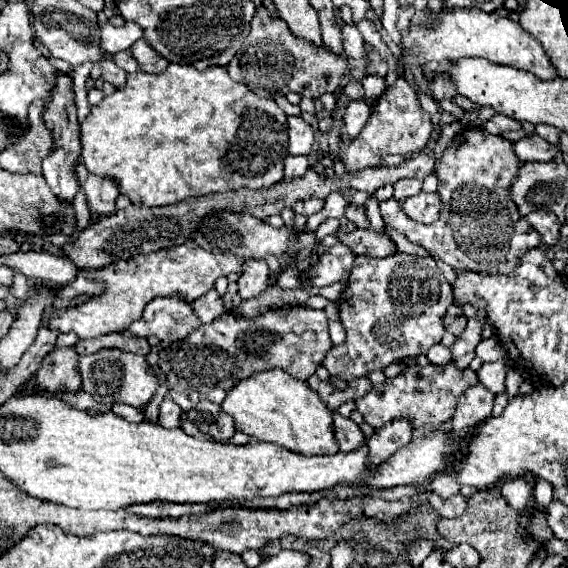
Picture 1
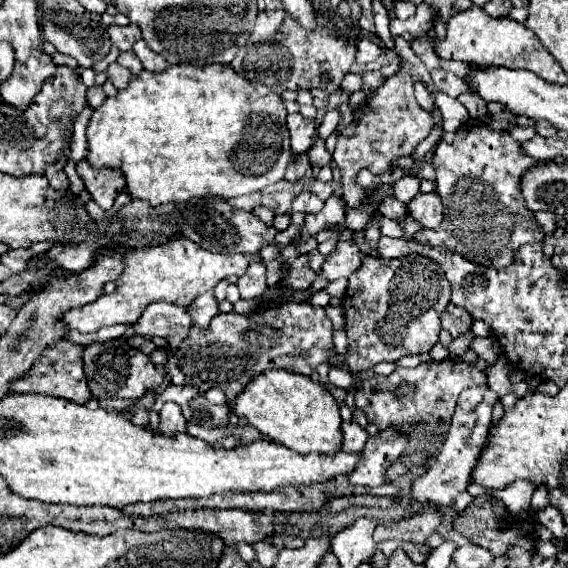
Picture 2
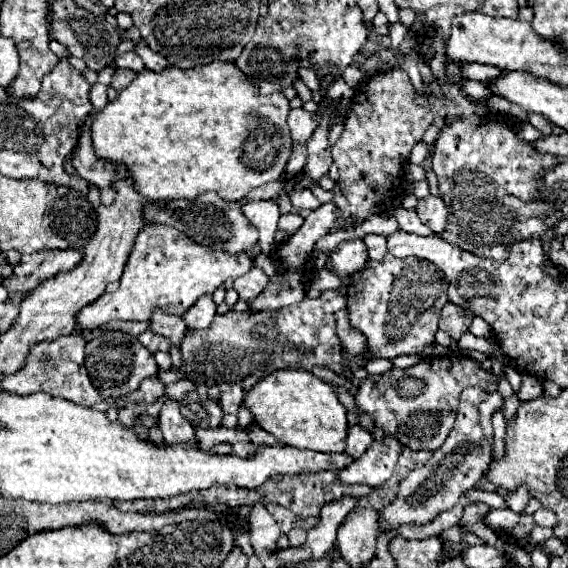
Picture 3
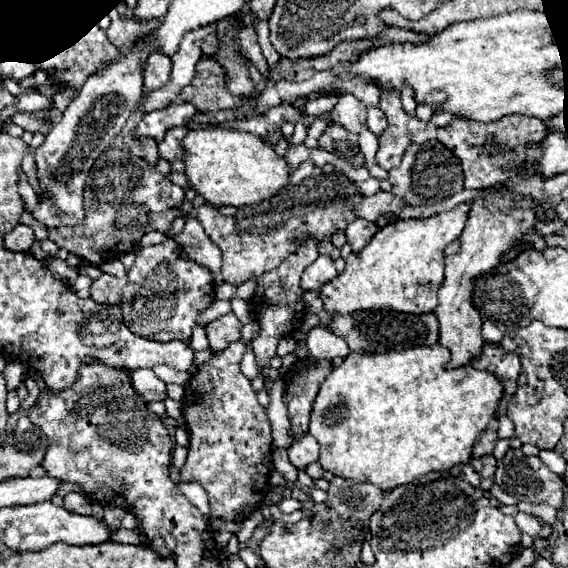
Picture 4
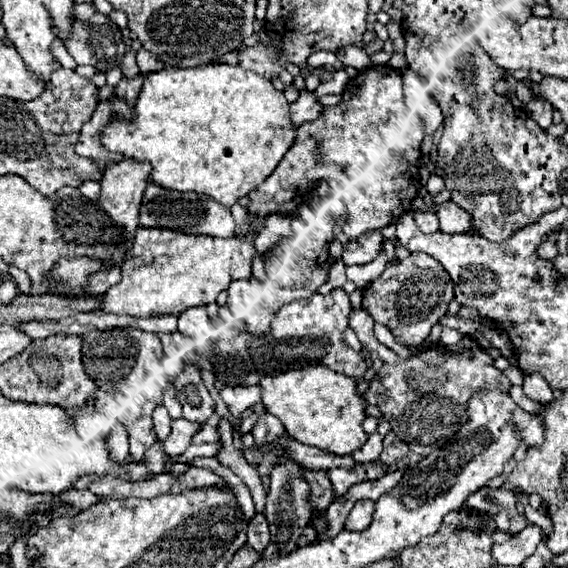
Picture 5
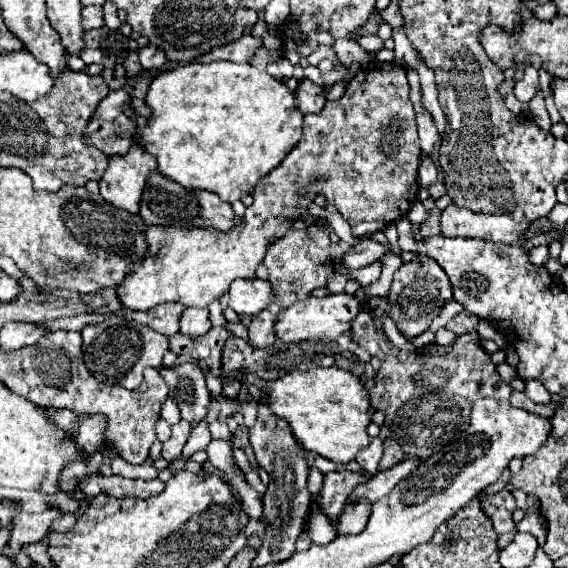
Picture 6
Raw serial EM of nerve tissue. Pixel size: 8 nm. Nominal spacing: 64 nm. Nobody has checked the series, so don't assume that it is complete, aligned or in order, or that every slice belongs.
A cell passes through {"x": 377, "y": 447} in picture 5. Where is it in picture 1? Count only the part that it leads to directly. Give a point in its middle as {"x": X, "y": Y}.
{"x": 350, "y": 437}

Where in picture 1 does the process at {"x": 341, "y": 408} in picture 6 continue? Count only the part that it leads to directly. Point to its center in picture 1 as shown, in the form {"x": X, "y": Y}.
{"x": 271, "y": 406}

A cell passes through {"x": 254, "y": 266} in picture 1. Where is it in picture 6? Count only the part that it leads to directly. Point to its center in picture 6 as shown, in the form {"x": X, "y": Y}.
{"x": 249, "y": 296}

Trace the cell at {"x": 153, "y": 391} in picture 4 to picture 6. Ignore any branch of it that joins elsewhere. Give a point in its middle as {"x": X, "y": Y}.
{"x": 454, "y": 222}

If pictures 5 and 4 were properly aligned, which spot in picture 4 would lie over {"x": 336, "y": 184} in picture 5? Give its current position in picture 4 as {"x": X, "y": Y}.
{"x": 257, "y": 398}

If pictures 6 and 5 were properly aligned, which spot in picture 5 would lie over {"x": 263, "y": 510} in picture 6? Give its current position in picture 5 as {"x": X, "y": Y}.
{"x": 266, "y": 507}

